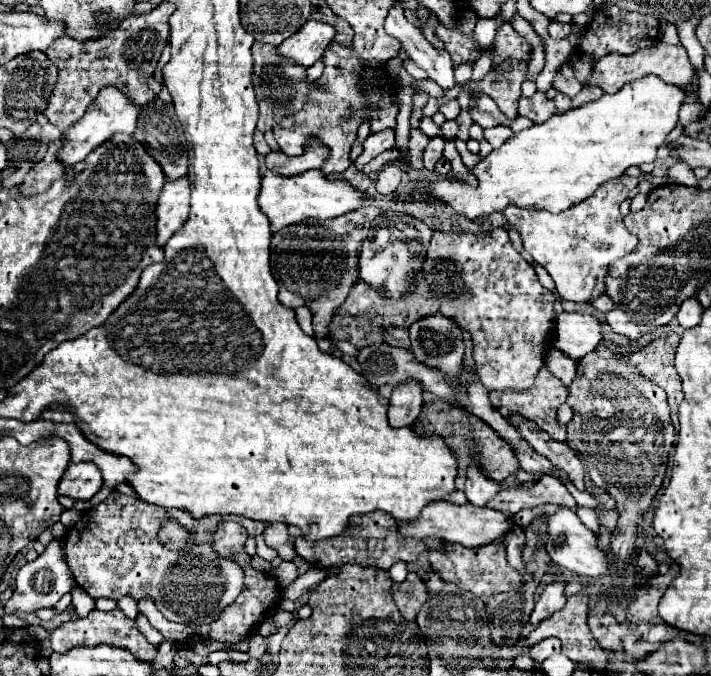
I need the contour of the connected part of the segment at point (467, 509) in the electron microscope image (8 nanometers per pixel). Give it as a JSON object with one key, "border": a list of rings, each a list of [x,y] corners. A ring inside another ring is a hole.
{"border":[[[447,501],[429,503],[429,507],[425,507],[425,511],[421,511],[417,519],[413,519],[413,523],[399,523],[399,531],[405,537],[417,537],[417,539],[439,537],[449,543],[459,543],[463,547],[479,547],[495,539],[503,539],[509,529],[511,529],[511,519],[501,511],[493,511],[489,507],[475,507],[471,503],[453,505]]]}

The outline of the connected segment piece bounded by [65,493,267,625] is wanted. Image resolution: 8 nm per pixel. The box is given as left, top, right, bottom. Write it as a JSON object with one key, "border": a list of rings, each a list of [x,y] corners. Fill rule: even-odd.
{"border":[[[111,493],[97,507],[85,511],[81,521],[67,531],[67,565],[75,581],[93,599],[121,599],[123,595],[131,595],[135,601],[141,601],[149,597],[169,621],[187,625],[213,623],[243,591],[241,567],[211,549],[215,527],[220,521],[229,520],[241,523],[249,537],[257,537],[267,529],[267,523],[236,515],[213,515],[195,521],[181,509],[163,509],[139,497]],[[169,517],[177,517],[177,523],[185,525],[185,529],[195,535],[195,547],[191,551],[171,551],[159,541],[161,523]],[[115,591],[119,591],[119,597],[115,597]]]}

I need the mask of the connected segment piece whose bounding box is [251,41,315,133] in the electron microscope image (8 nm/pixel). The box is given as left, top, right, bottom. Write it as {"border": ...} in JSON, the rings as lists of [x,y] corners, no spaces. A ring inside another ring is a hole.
{"border":[[[255,41],[253,47],[251,47],[251,53],[253,53],[253,59],[255,59],[255,65],[253,65],[253,69],[255,69],[255,89],[257,89],[257,101],[259,101],[259,107],[261,107],[257,129],[261,133],[265,133],[265,131],[273,129],[281,119],[301,111],[301,107],[307,99],[307,93],[315,85],[305,83],[305,67],[283,61],[273,45]]]}

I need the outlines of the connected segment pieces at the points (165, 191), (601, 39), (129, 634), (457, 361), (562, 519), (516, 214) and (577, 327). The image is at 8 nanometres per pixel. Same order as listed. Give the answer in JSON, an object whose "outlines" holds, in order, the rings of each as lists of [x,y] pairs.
{"outlines":[[[[187,177],[177,181],[165,181],[157,199],[157,247],[161,247],[189,215],[191,183]]],[[[601,7],[597,9],[595,19],[585,27],[579,47],[583,53],[591,53],[597,61],[609,53],[631,55],[633,51],[639,51],[643,47],[651,47],[653,43],[657,43],[657,37],[659,37],[659,21],[653,19],[651,15],[629,13],[629,11],[621,11],[619,7]]],[[[95,609],[85,619],[63,623],[55,631],[51,631],[51,641],[53,641],[53,651],[57,651],[57,653],[65,653],[71,647],[79,647],[79,645],[95,647],[99,643],[107,643],[113,647],[127,647],[127,651],[133,651],[133,655],[155,655],[157,653],[157,649],[153,645],[149,645],[147,639],[137,631],[135,619],[127,619],[119,609],[107,611],[107,613]]],[[[435,313],[415,321],[409,327],[413,355],[435,369],[441,369],[449,379],[457,379],[463,373],[463,331],[445,315]]],[[[559,507],[553,515],[545,517],[547,529],[549,529],[549,539],[547,539],[547,553],[551,557],[551,561],[559,567],[565,567],[569,571],[575,571],[581,577],[603,577],[609,571],[609,561],[607,555],[597,547],[597,539],[595,535],[579,521],[577,513],[567,509],[567,507]]],[[[621,177],[603,183],[595,191],[595,195],[557,215],[515,205],[509,205],[505,209],[503,215],[519,231],[525,251],[533,257],[533,263],[547,269],[547,273],[555,281],[557,293],[563,299],[573,303],[585,303],[603,295],[603,279],[609,271],[609,261],[619,259],[635,249],[637,237],[625,229],[619,205],[627,199],[629,191],[639,185],[639,181],[639,177]]],[[[561,313],[555,319],[553,345],[573,361],[579,361],[591,353],[599,341],[601,325],[595,317],[583,313]]]]}

